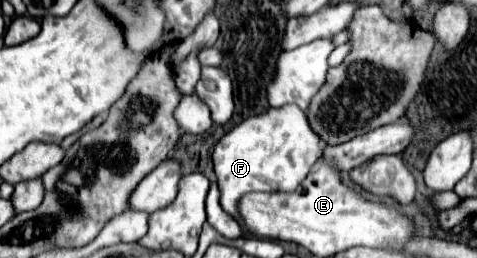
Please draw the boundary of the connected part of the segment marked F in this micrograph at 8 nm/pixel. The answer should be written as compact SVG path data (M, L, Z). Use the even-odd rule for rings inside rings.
M299 107L269 109L261 115L249 117L231 129L215 147L215 173L221 189L221 207L243 227L243 235L251 233L239 217L239 201L247 193L293 193L293 189L305 179L315 161L323 157L327 145L311 129L307 115Z

